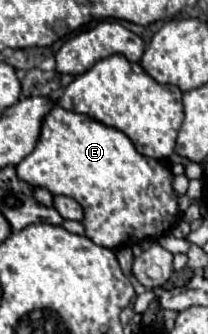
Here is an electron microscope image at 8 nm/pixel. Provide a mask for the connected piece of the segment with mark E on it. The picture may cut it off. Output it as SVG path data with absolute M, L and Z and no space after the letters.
M56 105L42 127L40 139L34 147L34 151L22 159L16 165L18 177L34 187L44 187L52 195L66 195L74 197L84 207L84 229L86 235L102 245L102 247L132 247L138 243L138 227L140 227L140 241L158 239L166 229L174 227L180 221L180 209L178 209L178 193L172 189L174 173L168 167L168 161L156 161L140 155L134 147L134 143L118 129L108 127L100 121L94 121L88 115L66 111L60 105Z

